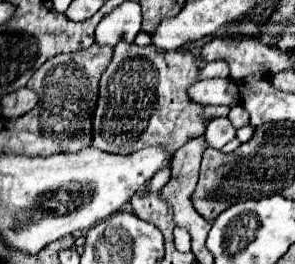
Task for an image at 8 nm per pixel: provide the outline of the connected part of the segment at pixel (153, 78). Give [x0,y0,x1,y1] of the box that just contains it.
[94,41,228,153]

